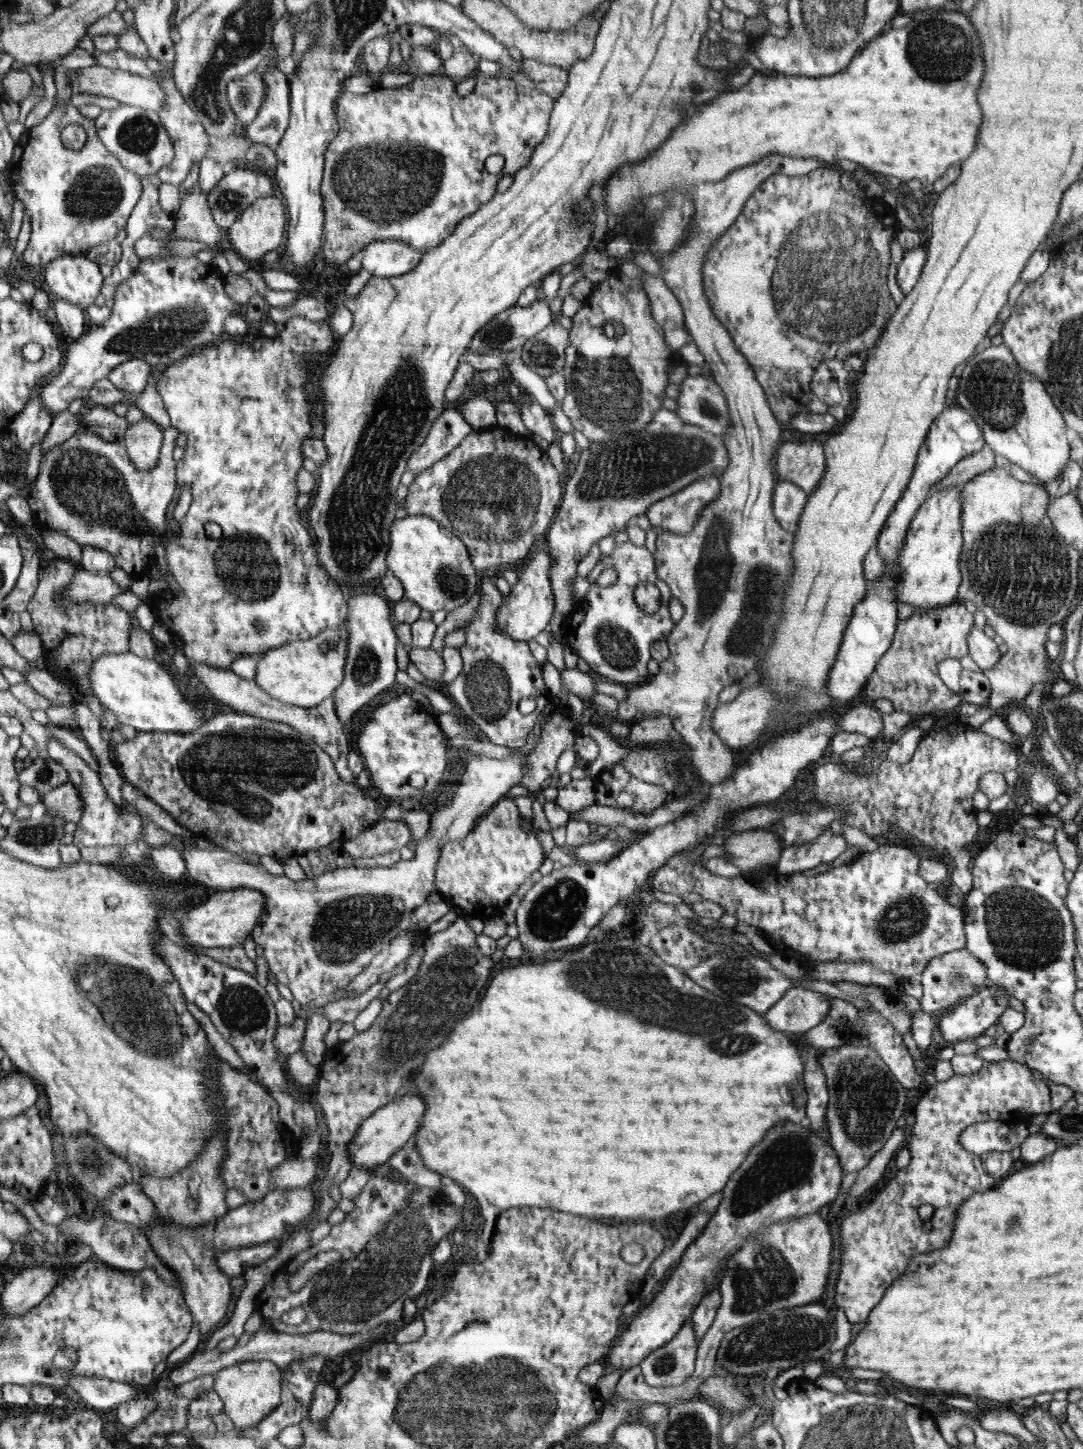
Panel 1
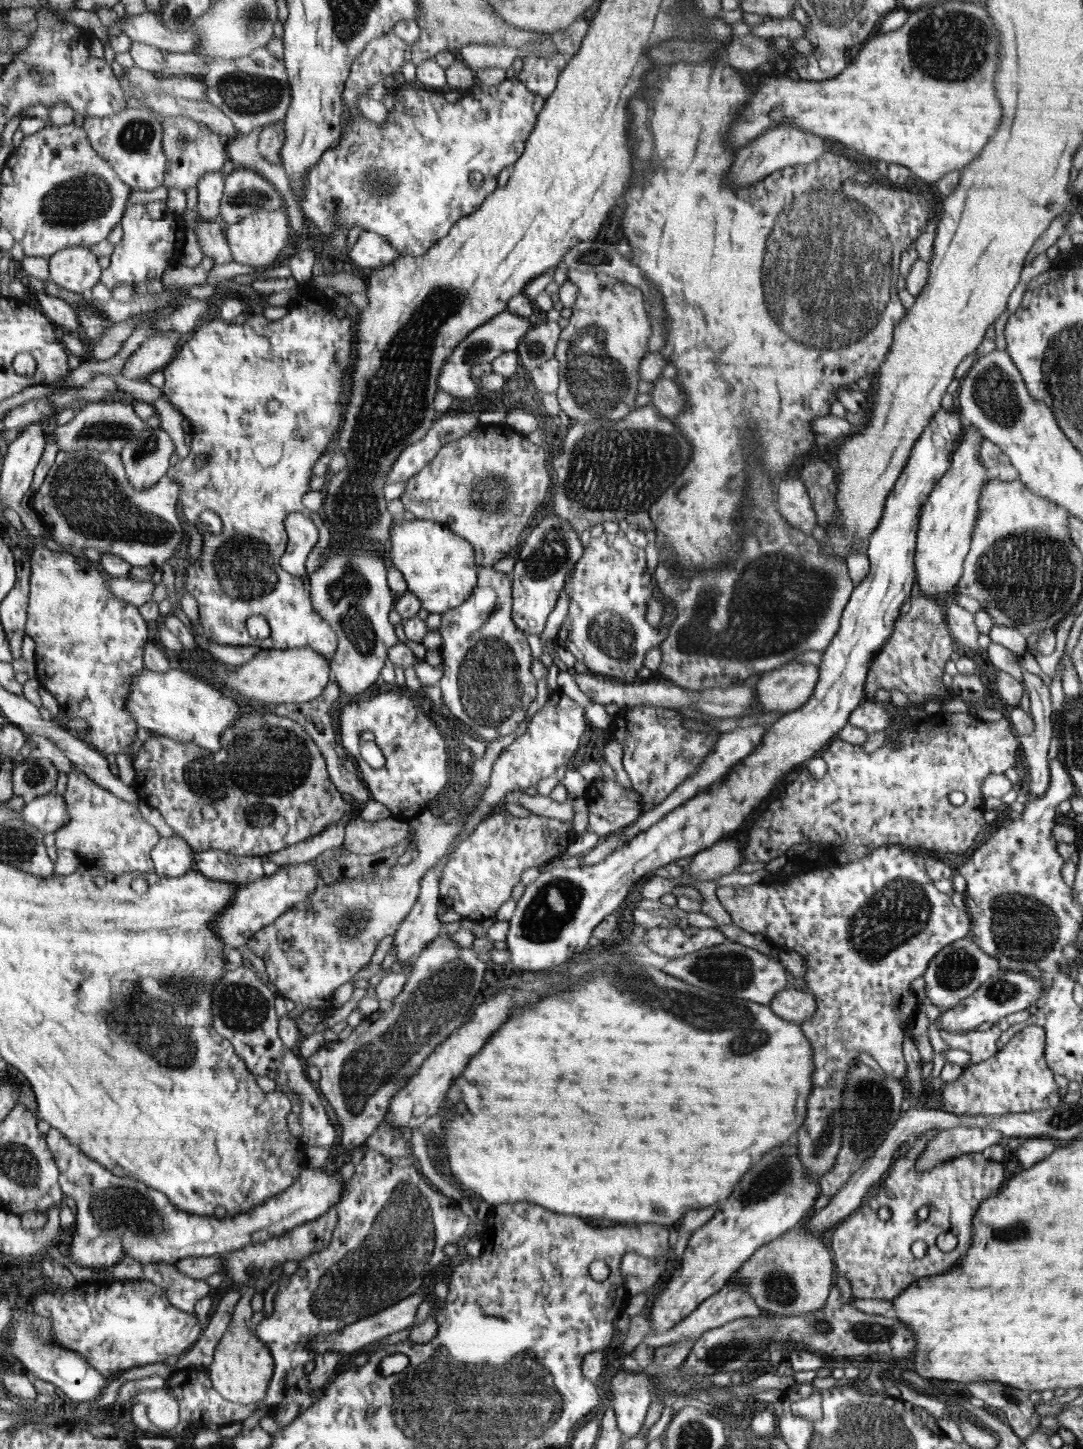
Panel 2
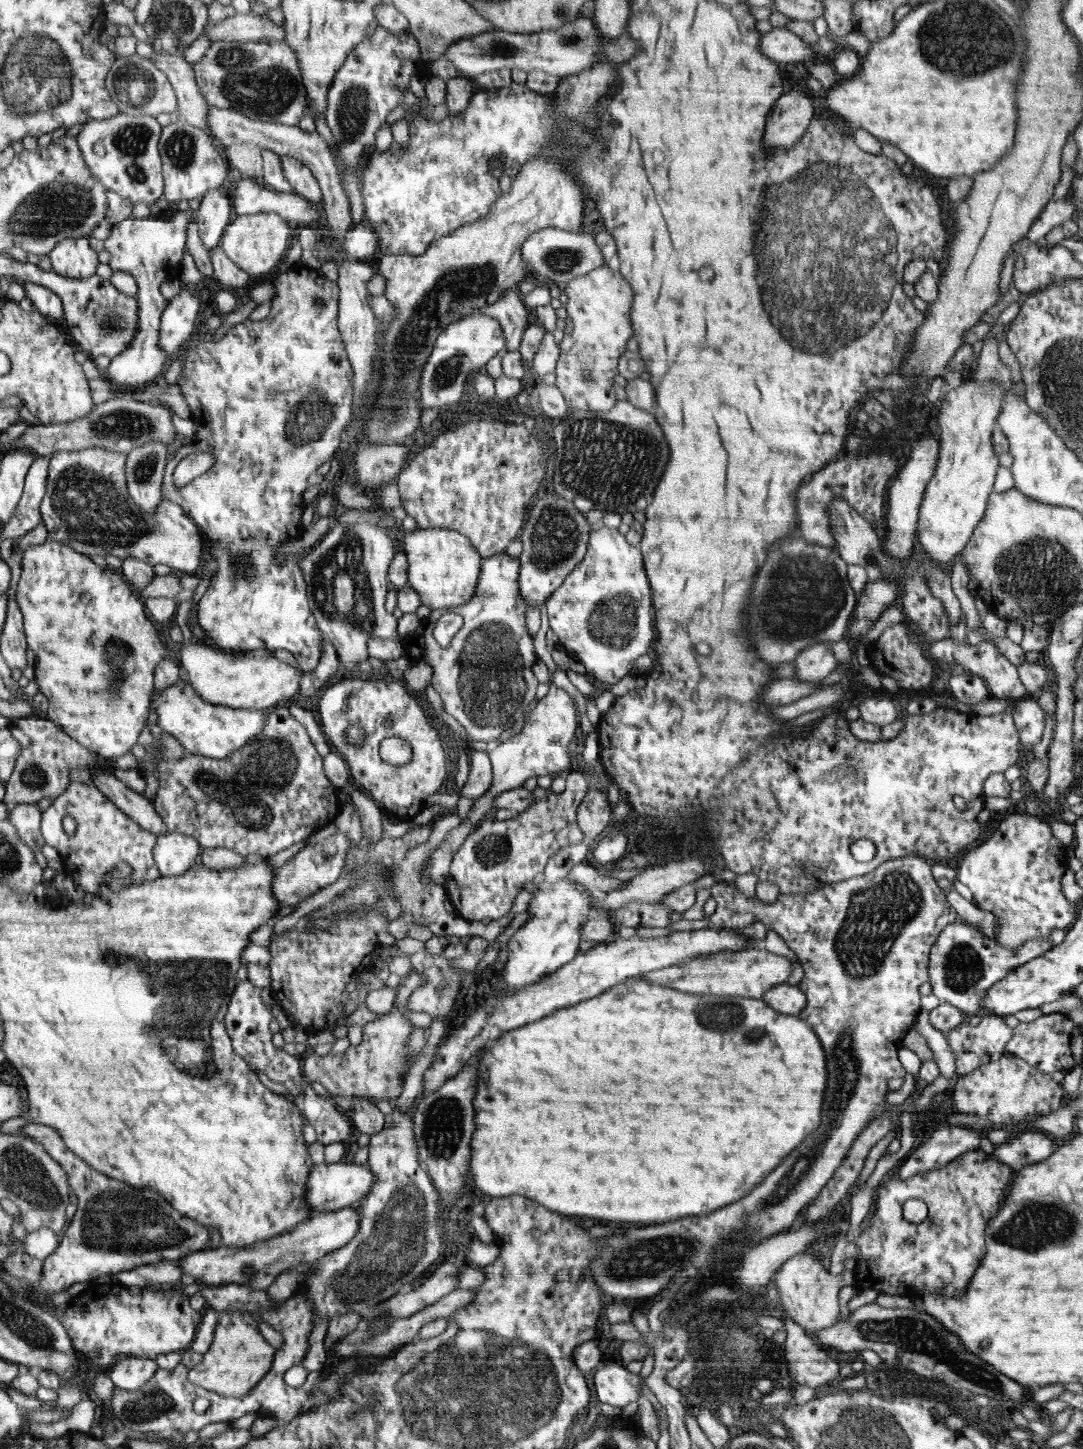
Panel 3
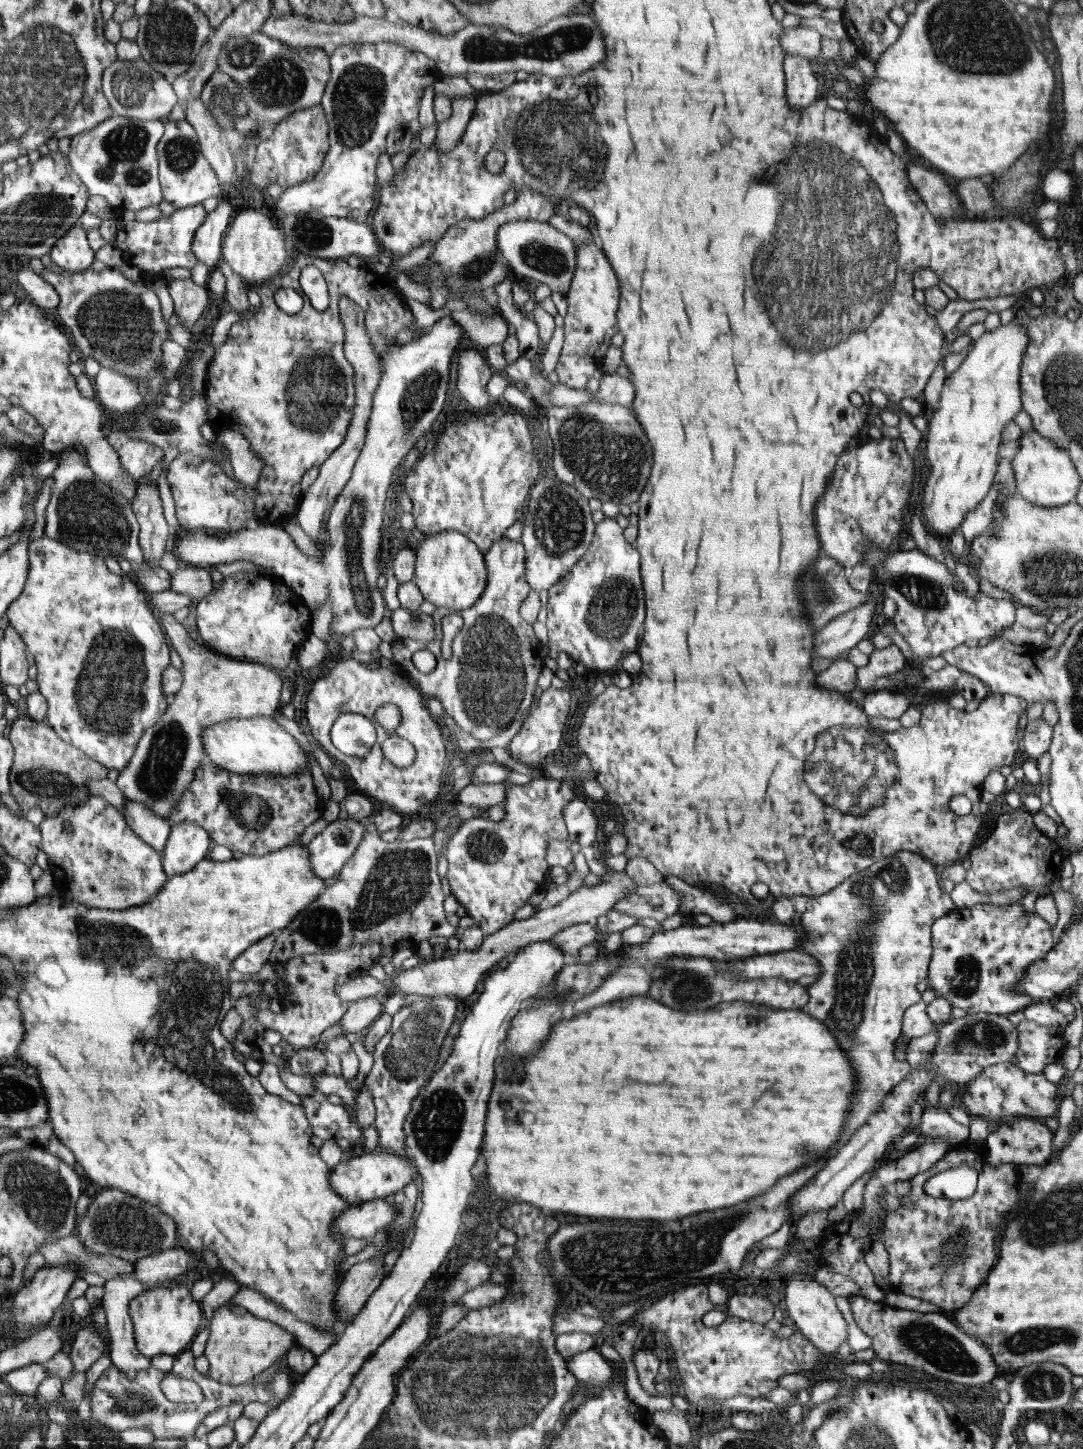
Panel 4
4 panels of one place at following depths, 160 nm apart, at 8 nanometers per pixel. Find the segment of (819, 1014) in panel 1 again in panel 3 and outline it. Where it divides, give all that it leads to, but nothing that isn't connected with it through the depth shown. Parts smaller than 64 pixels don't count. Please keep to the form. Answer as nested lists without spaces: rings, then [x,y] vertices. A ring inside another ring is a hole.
[[[788,982],[769,988],[762,995],[762,999],[769,1008],[785,1015],[798,1016],[808,1006],[804,991]]]

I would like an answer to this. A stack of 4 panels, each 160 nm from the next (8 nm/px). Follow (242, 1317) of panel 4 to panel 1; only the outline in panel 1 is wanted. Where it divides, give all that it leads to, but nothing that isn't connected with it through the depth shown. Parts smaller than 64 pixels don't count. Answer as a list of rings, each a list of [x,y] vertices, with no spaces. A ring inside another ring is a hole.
[[[269,1360],[242,1361],[222,1368],[214,1374],[213,1389],[222,1399],[225,1413],[235,1427],[250,1427],[254,1431],[255,1426],[282,1402],[280,1400],[281,1370],[278,1370],[276,1365]]]

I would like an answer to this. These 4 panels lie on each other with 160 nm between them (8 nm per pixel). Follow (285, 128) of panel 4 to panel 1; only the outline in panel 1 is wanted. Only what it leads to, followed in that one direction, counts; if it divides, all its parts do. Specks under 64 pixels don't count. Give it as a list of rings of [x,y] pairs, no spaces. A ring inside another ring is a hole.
[[[503,72],[496,73],[493,76],[478,74],[475,89],[464,97],[456,93],[456,82],[443,73],[416,76],[410,83],[396,89],[377,87],[366,94],[343,90],[335,107],[335,113],[342,126],[339,134],[332,139],[330,146],[327,148],[326,166],[323,168],[322,193],[325,207],[323,227],[326,235],[324,236],[322,252],[326,260],[336,265],[344,265],[350,258],[360,256],[361,252],[364,252],[371,244],[387,240],[410,244],[411,248],[418,250],[419,253],[426,253],[432,248],[439,247],[447,236],[452,235],[452,232],[462,220],[478,211],[484,203],[492,200],[497,194],[496,185],[505,174],[514,175],[530,163],[536,145],[542,143],[545,139],[554,101],[555,99],[550,98],[539,88],[523,87],[516,84],[511,78],[508,78],[507,73]],[[491,154],[504,156],[505,163],[499,174],[491,174],[484,168],[484,162]]]

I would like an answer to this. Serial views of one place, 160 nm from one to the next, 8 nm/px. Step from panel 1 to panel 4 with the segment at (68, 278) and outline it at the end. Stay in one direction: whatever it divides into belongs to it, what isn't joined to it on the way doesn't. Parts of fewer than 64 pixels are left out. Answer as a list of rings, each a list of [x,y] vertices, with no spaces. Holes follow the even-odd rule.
[[[78,222],[51,249],[52,263],[70,273],[90,269],[94,260],[94,250],[88,246],[87,232]]]

